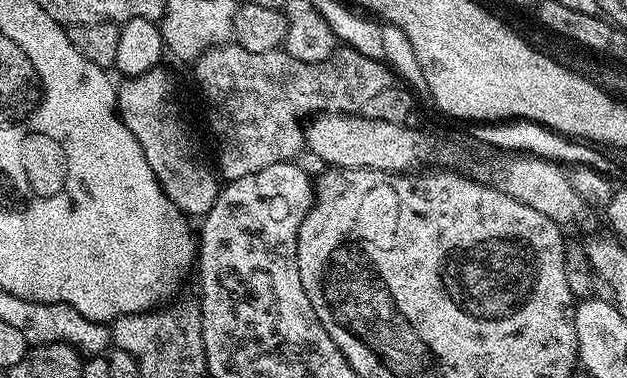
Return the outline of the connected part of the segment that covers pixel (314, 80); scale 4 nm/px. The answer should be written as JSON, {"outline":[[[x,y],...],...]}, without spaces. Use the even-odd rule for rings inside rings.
{"outline":[[[228,43],[225,45],[217,45],[214,49],[206,49],[202,55],[199,57],[196,57],[193,62],[193,68],[195,68],[195,81],[197,84],[199,84],[199,89],[201,92],[203,92],[203,97],[205,100],[207,100],[207,117],[209,120],[211,120],[211,133],[213,136],[215,136],[215,157],[217,160],[219,160],[219,169],[217,165],[217,173],[220,178],[224,182],[229,181],[236,181],[237,179],[241,179],[245,175],[253,175],[253,171],[261,171],[261,167],[273,167],[273,163],[281,163],[282,161],[290,161],[292,159],[298,158],[298,153],[301,154],[304,152],[305,149],[305,120],[303,121],[303,117],[310,118],[312,115],[318,115],[320,113],[353,113],[358,114],[360,111],[363,110],[365,107],[365,102],[373,96],[380,93],[380,91],[385,91],[385,87],[389,87],[393,84],[393,77],[391,77],[391,73],[389,70],[385,67],[386,64],[382,60],[375,60],[373,58],[366,58],[365,55],[359,54],[357,51],[346,48],[346,47],[339,47],[336,48],[336,51],[333,56],[331,56],[329,59],[325,59],[321,63],[301,63],[301,59],[293,59],[289,54],[282,52],[282,51],[276,51],[274,53],[258,53],[257,51],[245,51],[245,47],[241,47],[240,45],[234,44],[234,43]]]}

